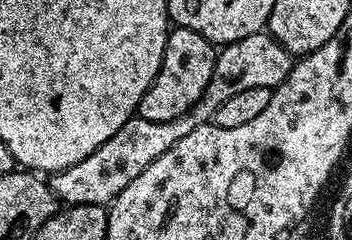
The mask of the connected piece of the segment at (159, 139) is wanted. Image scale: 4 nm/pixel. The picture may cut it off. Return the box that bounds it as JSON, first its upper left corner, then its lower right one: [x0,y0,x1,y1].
[48,30,295,206]

